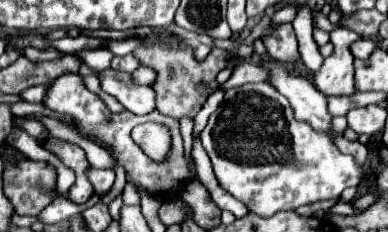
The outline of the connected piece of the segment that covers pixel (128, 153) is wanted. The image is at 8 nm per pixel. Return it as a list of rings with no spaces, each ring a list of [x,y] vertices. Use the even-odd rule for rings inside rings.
[[[63,75],[59,77],[57,81],[53,81],[49,87],[47,87],[47,95],[43,99],[43,105],[59,115],[71,115],[71,123],[69,127],[73,127],[81,137],[93,141],[95,145],[103,147],[113,159],[117,165],[121,165],[127,173],[127,181],[133,183],[133,185],[141,185],[143,189],[147,189],[151,195],[155,197],[161,197],[163,201],[181,201],[181,193],[183,189],[187,187],[189,181],[195,179],[195,173],[189,169],[189,159],[185,157],[185,149],[183,149],[183,139],[181,139],[181,133],[179,133],[179,121],[173,121],[173,117],[165,117],[161,115],[157,109],[149,115],[143,115],[143,117],[137,117],[129,111],[121,111],[121,113],[113,113],[105,103],[103,99],[97,95],[97,93],[91,93],[85,83],[83,83],[83,77],[81,75]],[[145,121],[157,121],[157,123],[163,123],[171,129],[171,137],[173,137],[173,151],[169,155],[169,161],[167,163],[155,163],[151,161],[137,145],[135,141],[131,139],[131,129],[139,123],[145,123]]]

